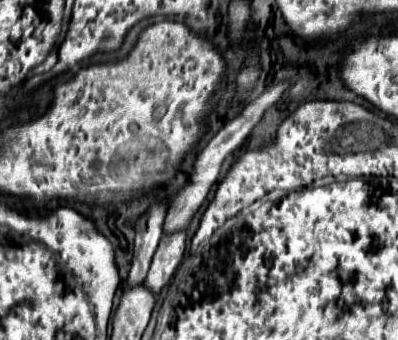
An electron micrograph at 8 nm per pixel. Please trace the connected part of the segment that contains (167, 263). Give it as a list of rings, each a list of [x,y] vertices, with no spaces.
[[[185,231],[175,233],[175,237],[163,237],[149,269],[149,275],[145,279],[145,287],[151,289],[151,293],[157,297],[173,279],[177,267],[181,265],[185,253]]]

